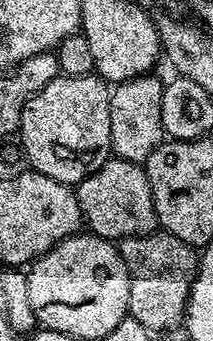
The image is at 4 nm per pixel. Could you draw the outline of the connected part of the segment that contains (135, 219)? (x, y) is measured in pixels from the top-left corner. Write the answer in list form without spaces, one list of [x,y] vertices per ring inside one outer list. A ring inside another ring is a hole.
[[[111,156],[92,175],[76,186],[78,211],[85,228],[96,237],[115,243],[126,237],[147,237],[159,228],[156,207],[152,203],[152,187],[145,168],[139,162]]]

